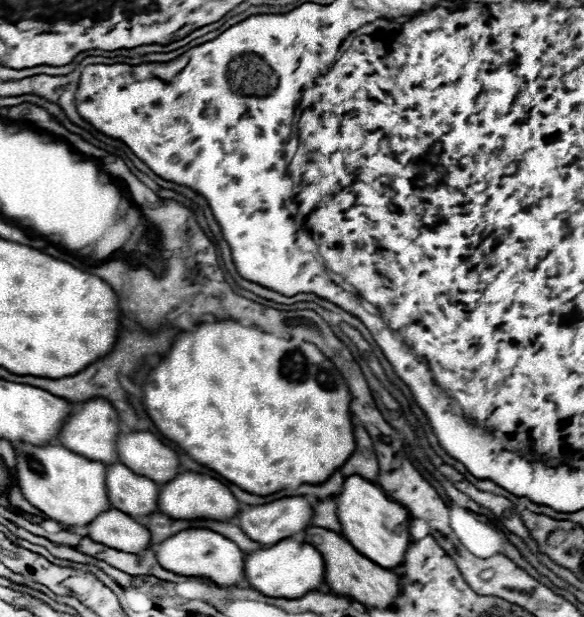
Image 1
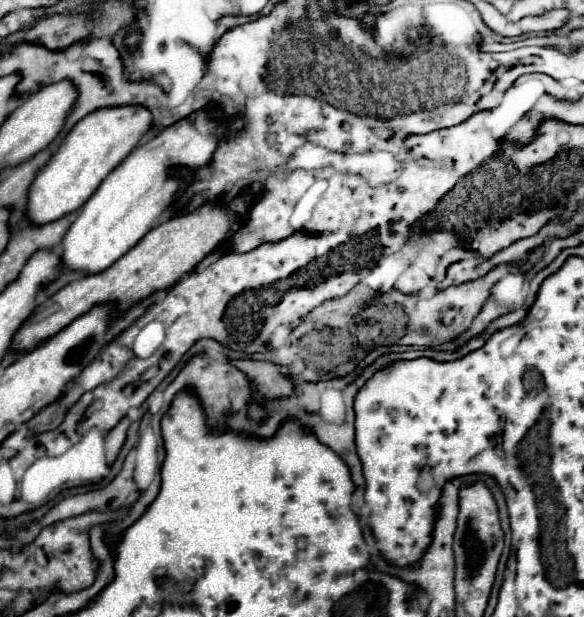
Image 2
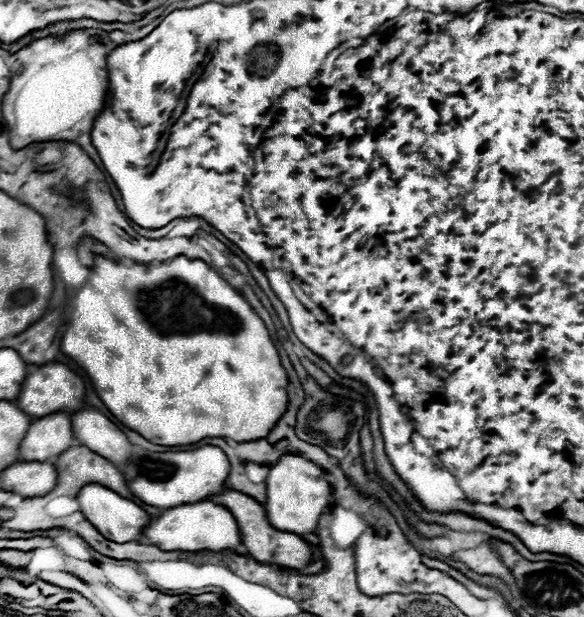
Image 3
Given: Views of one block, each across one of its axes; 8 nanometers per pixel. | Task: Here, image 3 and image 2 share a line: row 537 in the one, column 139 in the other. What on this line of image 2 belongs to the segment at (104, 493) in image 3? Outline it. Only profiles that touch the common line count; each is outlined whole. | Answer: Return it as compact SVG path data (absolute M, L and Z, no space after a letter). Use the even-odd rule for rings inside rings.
M100 108L82 118L60 144L50 162L36 174L30 186L26 216L34 224L46 224L76 212L96 192L102 180L116 168L152 128L152 116L144 108Z

